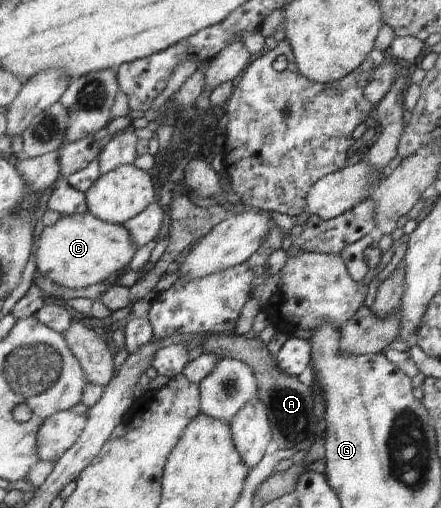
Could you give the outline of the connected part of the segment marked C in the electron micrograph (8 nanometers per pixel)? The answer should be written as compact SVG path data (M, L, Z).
M87 211L61 217L43 228L35 254L36 271L62 287L81 289L95 283L107 283L125 273L137 249L124 225L103 221Z

